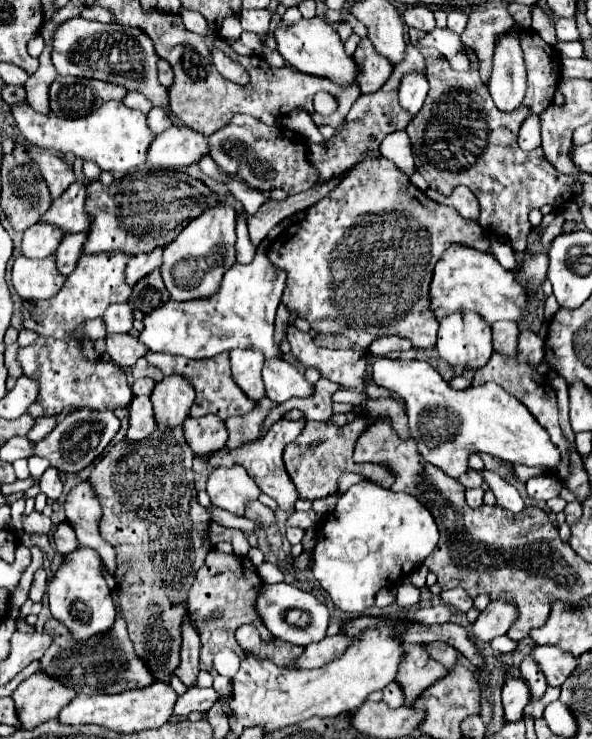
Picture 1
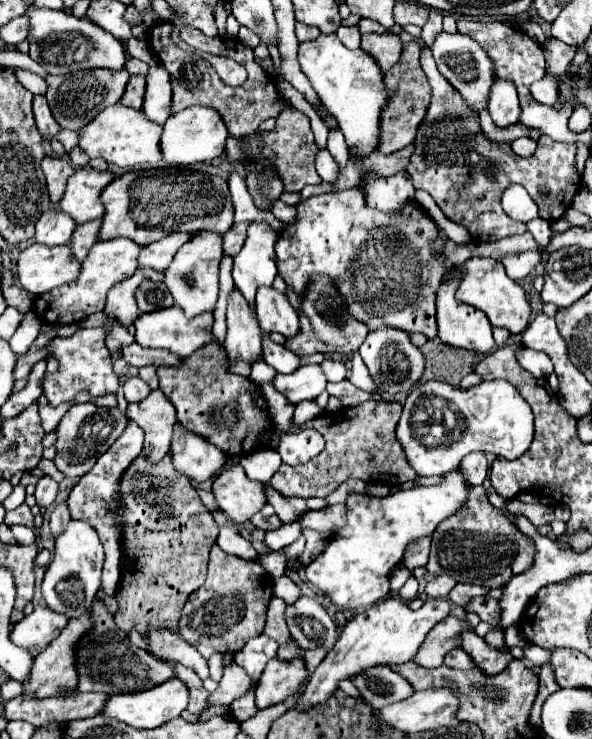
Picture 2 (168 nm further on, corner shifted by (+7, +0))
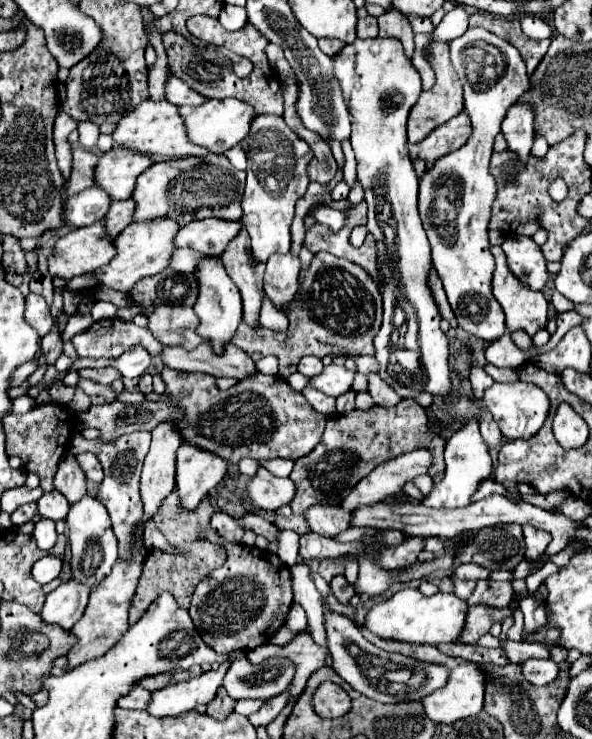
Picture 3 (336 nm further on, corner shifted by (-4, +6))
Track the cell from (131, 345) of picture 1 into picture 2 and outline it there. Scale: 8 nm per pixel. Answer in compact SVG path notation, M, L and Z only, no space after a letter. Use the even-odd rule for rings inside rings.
M136 343L132 345L126 345L122 349L122 359L128 363L128 365L134 365L134 367L144 367L144 365L176 365L180 363L180 357L168 353L166 349L144 349Z

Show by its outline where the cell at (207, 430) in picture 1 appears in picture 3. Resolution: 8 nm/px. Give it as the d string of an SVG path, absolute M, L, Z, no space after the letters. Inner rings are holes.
M183 443L177 451L177 495L179 505L185 511L197 509L197 505L207 497L207 493L221 483L227 473L227 463L199 451L197 447L187 447Z

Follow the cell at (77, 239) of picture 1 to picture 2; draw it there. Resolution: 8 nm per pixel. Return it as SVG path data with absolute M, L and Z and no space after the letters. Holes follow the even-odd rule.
M90 221L84 225L78 225L72 233L72 239L68 243L68 247L72 249L72 255L82 261L88 253L88 249L96 243L96 233L100 229L100 221Z

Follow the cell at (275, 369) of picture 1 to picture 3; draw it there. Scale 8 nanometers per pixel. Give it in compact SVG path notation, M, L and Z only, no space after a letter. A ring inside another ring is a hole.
M331 363L331 365L325 365L323 373L317 375L315 379L311 379L309 385L319 387L319 391L323 391L331 397L339 397L351 389L353 377L355 377L355 373L349 371L347 367L339 367L335 363Z

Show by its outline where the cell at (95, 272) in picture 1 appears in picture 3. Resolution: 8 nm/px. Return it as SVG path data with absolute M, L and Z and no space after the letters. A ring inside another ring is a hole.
M171 217L135 221L129 227L125 227L123 233L119 237L115 237L117 255L111 259L111 263L107 263L107 265L103 265L101 269L95 271L95 277L99 279L99 285L95 289L109 287L109 289L127 293L139 279L165 271L171 257L173 257L173 251L175 251L177 231L179 231L179 223Z

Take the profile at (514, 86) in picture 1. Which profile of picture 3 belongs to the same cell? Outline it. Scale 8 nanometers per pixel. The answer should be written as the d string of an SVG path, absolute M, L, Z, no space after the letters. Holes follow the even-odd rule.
M525 103L511 105L505 119L503 119L501 133L507 139L507 149L517 155L521 165L525 165L531 157L531 147L533 147L531 107L527 107Z

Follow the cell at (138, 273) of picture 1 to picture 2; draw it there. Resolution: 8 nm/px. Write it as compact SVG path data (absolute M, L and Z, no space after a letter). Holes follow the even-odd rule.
M172 233L172 235L164 237L152 245L142 247L140 255L138 255L138 269L150 267L154 271L164 271L172 263L172 257L180 249L180 245L184 245L188 241L188 237L192 237L192 235Z

